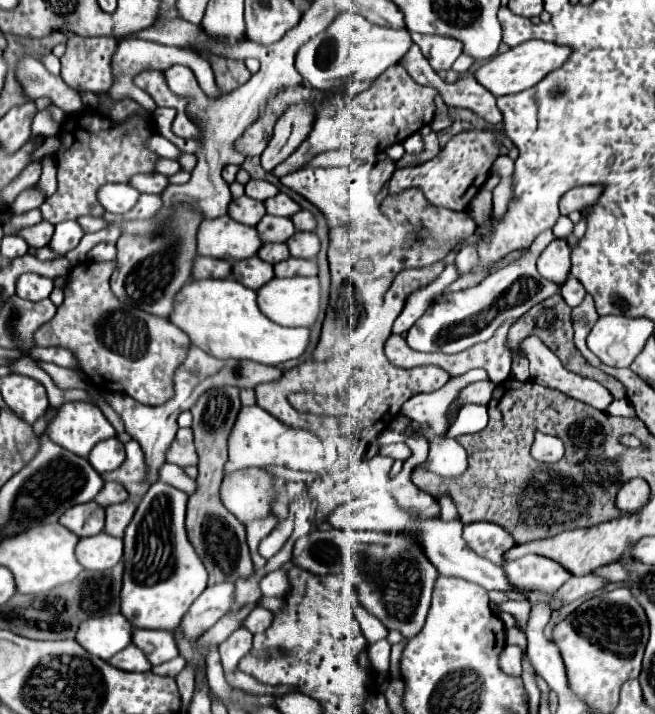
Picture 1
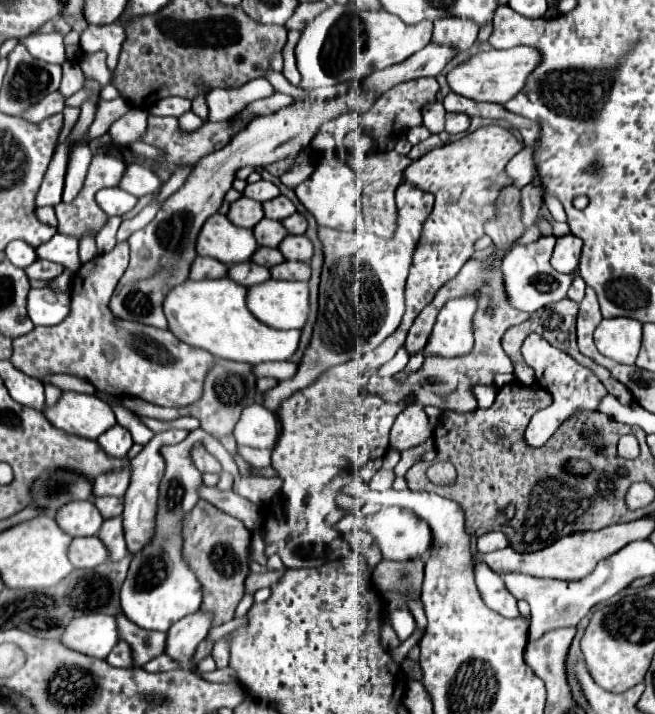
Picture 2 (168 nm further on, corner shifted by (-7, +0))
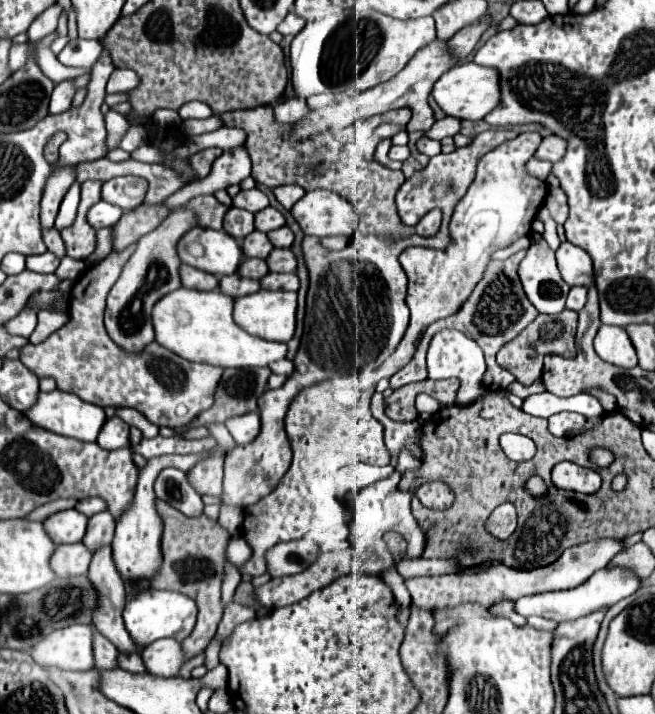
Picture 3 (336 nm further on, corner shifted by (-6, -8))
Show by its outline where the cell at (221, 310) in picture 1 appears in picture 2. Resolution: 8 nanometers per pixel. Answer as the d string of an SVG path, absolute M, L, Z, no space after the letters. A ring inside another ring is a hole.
M229 277L221 279L187 279L167 293L163 301L163 313L167 317L171 333L191 347L205 349L217 359L245 361L251 365L265 361L287 361L299 345L301 331L277 331L257 321L245 305L247 289Z

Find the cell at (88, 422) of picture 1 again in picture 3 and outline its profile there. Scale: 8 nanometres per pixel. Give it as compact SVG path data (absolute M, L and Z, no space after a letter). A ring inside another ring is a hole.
M58 389L52 393L40 393L38 405L34 405L34 409L30 409L30 413L26 413L26 417L42 429L48 429L52 433L72 437L78 441L90 441L90 443L96 441L100 429L106 423L106 415L104 415L102 407L98 407L94 403L86 403L80 397L74 397L72 393L62 393Z

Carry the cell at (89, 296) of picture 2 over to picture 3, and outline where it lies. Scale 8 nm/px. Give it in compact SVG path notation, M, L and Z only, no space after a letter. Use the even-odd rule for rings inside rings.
M134 245L124 251L112 251L104 261L86 269L70 291L68 323L40 345L24 345L20 349L20 361L38 379L52 377L60 391L74 393L88 403L100 407L132 407L158 427L182 427L214 403L214 389L222 369L186 361L156 341L140 353L128 353L108 337L104 329L106 297L132 253Z

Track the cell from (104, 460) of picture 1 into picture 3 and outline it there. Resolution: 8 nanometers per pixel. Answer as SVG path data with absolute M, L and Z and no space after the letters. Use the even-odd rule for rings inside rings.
M118 417L108 419L102 433L98 435L98 445L106 451L116 451L116 449L130 447L130 425L124 423Z

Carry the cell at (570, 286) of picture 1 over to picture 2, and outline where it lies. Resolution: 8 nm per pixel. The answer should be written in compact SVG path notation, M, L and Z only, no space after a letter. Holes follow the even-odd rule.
M577 275L575 281L571 283L571 287L569 287L569 295L567 295L567 297L573 299L573 301L577 301L577 303L583 301L583 297L585 297L585 281L583 281L581 275Z

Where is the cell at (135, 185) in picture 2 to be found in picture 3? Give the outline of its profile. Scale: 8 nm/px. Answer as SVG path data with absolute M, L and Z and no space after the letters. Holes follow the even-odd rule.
M134 175L114 177L104 183L102 199L126 211L132 211L144 203L146 191L148 191L148 181L142 177L134 177Z

